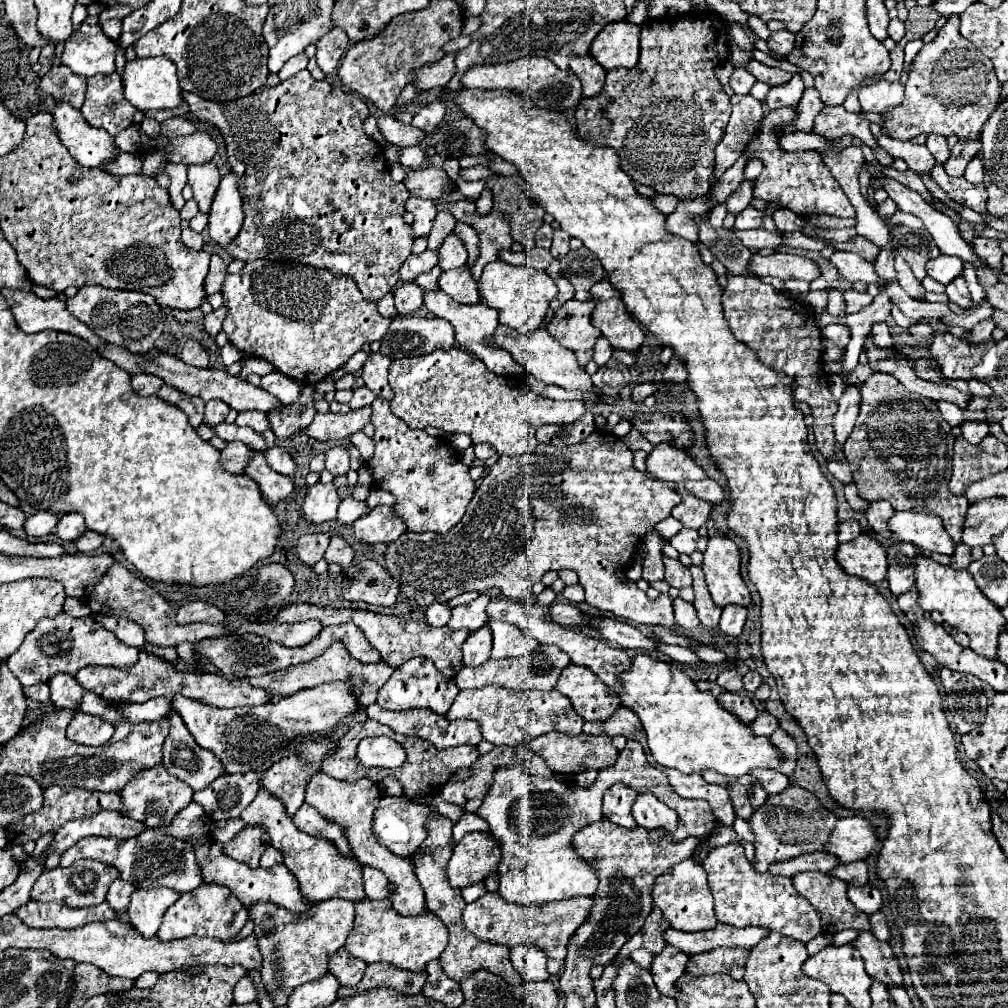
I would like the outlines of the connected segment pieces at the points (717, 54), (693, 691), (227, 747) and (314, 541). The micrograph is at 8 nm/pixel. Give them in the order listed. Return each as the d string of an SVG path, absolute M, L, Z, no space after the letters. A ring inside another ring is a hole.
M690 11L676 19L648 21L640 29L640 61L632 71L616 69L606 73L606 83L600 95L582 99L576 107L578 137L592 141L598 147L612 147L620 157L620 167L638 183L652 187L658 193L676 195L678 199L696 199L708 195L710 177L714 171L714 149L724 135L730 117L730 97L720 89L714 69L726 57L727 27L717 15ZM712 19L700 27L698 21Z
M636 653L630 659L630 665L632 667L628 671L618 675L618 681L622 687L620 689L610 687L608 693L618 697L622 707L626 707L638 715L638 719L648 735L648 747L660 765L678 769L680 773L696 773L696 771L704 771L704 769L714 769L722 775L740 777L740 775L746 775L754 767L774 769L782 763L778 749L772 747L772 743L768 743L766 737L752 735L752 731L748 731L746 723L740 723L740 719L736 719L730 711L724 711L716 703L714 695L704 695L702 691L698 691L694 681L686 673L682 673L676 665L652 659L648 653Z
M334 681L304 689L292 697L268 701L264 705L236 709L204 707L204 703L176 695L176 699L172 699L172 709L182 715L196 743L202 749L212 751L224 763L226 773L246 773L256 771L264 761L280 753L280 749L284 749L294 737L304 737L306 733L332 733L336 725L344 723L344 719L358 709L358 703L352 689L344 681Z
M306 533L298 541L298 557L304 565L314 565L322 559L326 547L330 543L328 533Z

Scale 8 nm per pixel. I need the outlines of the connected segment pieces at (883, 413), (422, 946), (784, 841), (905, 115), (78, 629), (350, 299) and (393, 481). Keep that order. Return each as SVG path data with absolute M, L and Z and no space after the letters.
M874 373L862 383L860 417L844 443L844 455L862 499L890 501L896 511L936 513L954 543L960 543L968 501L948 491L954 435L934 401L908 393L894 375Z
M368 897L356 903L356 919L354 929L348 935L348 943L344 945L350 955L366 961L386 961L396 963L396 967L404 967L410 971L424 971L426 963L438 959L444 951L448 941L448 929L444 927L442 919L434 913L424 913L418 917L400 917L396 915L392 903L384 901L370 901Z
M790 785L776 795L768 795L764 805L756 809L748 819L752 833L756 837L754 839L756 855L752 861L754 869L758 873L764 873L768 871L768 865L774 861L790 859L792 855L800 855L804 851L822 851L836 821L838 817L834 813L820 807L818 799L798 785Z
M958 15L950 17L936 39L926 43L914 57L904 101L880 113L884 119L884 135L900 141L910 141L920 133L940 133L944 137L958 135L958 139L980 137L982 125L998 105L1000 83L992 61L958 33L958 25Z
M60 613L52 619L42 619L32 633L24 639L20 649L10 655L8 667L18 677L22 687L30 687L36 683L48 681L54 673L68 673L76 675L80 669L88 665L110 665L118 669L128 669L136 665L138 651L134 647L128 647L116 639L108 629L100 627L94 619L78 619L68 613Z
M256 259L256 261L252 261L252 263L246 263L246 267L244 267L242 271L238 271L238 273L234 273L234 275L228 275L228 277L224 279L224 285L222 285L222 291L220 291L220 293L222 293L222 297L224 297L224 305L228 307L228 315L226 315L226 319L224 319L224 327L222 327L222 329L224 329L224 333L228 335L230 343L236 345L244 355L254 355L254 357L262 357L262 359L270 361L276 371L284 373L284 375L290 377L290 379L300 381L302 385L304 385L304 383L314 385L314 383L322 381L324 377L328 377L332 371L340 369L356 351L362 349L364 343L380 341L380 339L384 337L384 333L388 331L388 325L390 325L390 319L386 319L386 317L382 317L382 315L378 313L376 303L372 303L372 301L368 301L368 299L362 297L362 293L360 293L360 289L356 287L354 279L350 279L350 277L338 277L338 275L334 275L334 273L328 273L326 269L318 269L318 267L310 267L310 265L296 265L296 263L278 263L278 261L268 261L268 259Z
M376 399L372 403L372 425L376 427L374 433L374 443L376 443L376 453L368 461L372 473L374 473L374 483L386 491L390 491L396 499L398 505L394 511L406 521L408 531L436 531L436 533L448 533L464 515L474 491L476 483L470 477L470 467L464 465L460 459L456 459L454 449L440 437L430 437L424 429L410 429L400 417L396 417L390 411L390 403L386 399Z

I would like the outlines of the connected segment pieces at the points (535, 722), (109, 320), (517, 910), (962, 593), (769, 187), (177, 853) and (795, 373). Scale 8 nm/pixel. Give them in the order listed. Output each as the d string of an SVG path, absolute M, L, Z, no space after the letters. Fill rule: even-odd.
M498 685L482 689L464 689L454 699L448 719L474 719L482 727L486 741L494 745L528 745L528 741L550 731L562 731L566 735L580 735L584 719L574 711L572 703L558 691L514 691Z
M88 285L80 287L78 295L66 299L68 311L86 323L98 337L112 345L128 347L132 353L144 353L154 347L154 341L162 333L162 311L152 295L136 291L108 291L104 287Z
M486 893L484 897L480 897L474 903L466 905L466 915L464 915L464 925L470 933L474 933L478 939L484 939L488 943L496 943L496 945L504 945L508 949L518 947L518 945L536 945L538 949L542 949L546 953L546 957L552 959L564 959L566 957L566 943L572 935L572 931L576 931L576 927L580 927L580 923L584 923L588 911L592 907L592 897L584 897L584 899L568 899L568 901L560 901L560 903L544 903L544 905L514 905L514 903L504 903L504 899L500 899L500 893Z
M920 555L918 563L916 563L916 589L920 593L918 597L918 605L924 611L940 611L944 621L958 629L964 631L970 637L970 649L976 651L978 655L986 657L986 659L998 659L998 635L1004 631L1006 619L1000 613L1000 609L996 605L992 605L992 601L988 601L982 591L976 587L974 579L966 575L964 571L956 571L948 565L940 565L934 563L930 557Z
M782 107L780 111L770 111L766 119L762 119L756 139L752 139L752 145L748 145L746 155L750 159L760 157L764 163L760 177L756 179L754 197L760 197L764 201L780 201L796 215L828 213L836 217L854 217L852 203L844 195L838 181L830 175L830 169L822 163L818 151L798 151L798 153L780 151L778 147L780 135L776 133L776 127L790 123L794 117L796 117L796 111L790 107Z
M144 829L134 839L116 839L116 837L82 839L80 843L64 851L60 865L68 867L78 859L98 859L108 865L114 865L120 871L120 877L136 887L168 887L186 893L202 883L200 865L196 863L196 855L190 843L170 837L156 829Z
M726 275L728 285L724 289L722 305L724 305L724 317L734 333L734 337L748 345L758 359L776 369L782 371L792 379L792 393L794 399L804 401L812 409L814 417L814 437L818 451L828 461L838 461L836 457L836 435L834 435L834 415L838 411L838 401L832 397L828 389L828 375L824 373L824 361L822 361L822 337L820 329L816 327L816 315L802 303L790 301L784 293L774 291L770 285L762 283L754 275Z

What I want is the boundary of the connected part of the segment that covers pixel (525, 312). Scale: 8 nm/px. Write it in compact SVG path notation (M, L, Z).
M504 261L488 263L482 271L478 285L480 285L480 301L498 311L498 321L502 325L508 325L518 333L532 333L542 325L548 305L558 291L554 279L548 277L548 273L536 271L530 265L514 267Z

